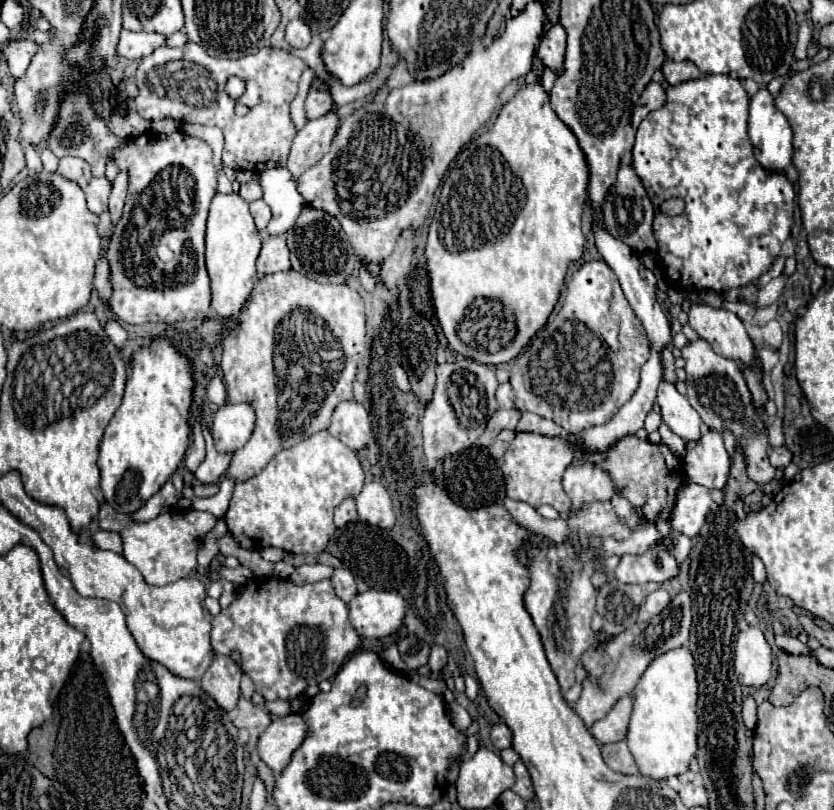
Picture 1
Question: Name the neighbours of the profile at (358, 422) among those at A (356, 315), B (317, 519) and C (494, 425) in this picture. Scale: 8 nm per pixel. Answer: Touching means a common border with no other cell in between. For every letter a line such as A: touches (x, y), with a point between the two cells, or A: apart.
A: touches (334, 411)
B: touches (342, 442)
C: apart

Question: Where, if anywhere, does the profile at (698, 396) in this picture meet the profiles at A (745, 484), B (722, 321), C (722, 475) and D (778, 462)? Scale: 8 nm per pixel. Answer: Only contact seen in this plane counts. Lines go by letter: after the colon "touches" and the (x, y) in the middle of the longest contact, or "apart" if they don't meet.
A: touches (744, 461)
B: touches (719, 354)
C: touches (712, 430)
D: touches (769, 460)

